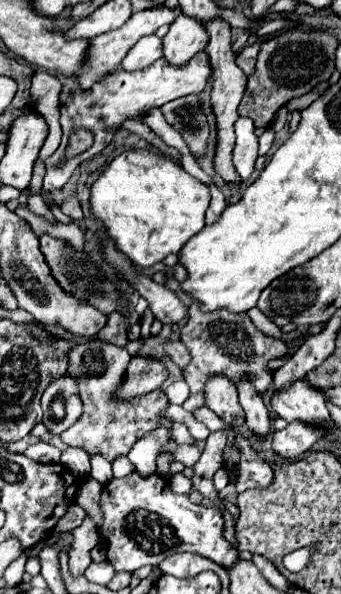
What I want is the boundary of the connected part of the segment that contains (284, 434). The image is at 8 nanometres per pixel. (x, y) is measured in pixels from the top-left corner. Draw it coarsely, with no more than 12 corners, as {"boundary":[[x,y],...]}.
{"boundary":[[288,423],[272,447],[296,459],[324,437],[322,427]]}

